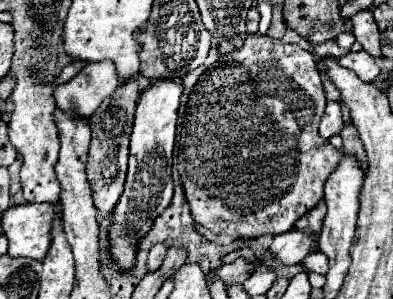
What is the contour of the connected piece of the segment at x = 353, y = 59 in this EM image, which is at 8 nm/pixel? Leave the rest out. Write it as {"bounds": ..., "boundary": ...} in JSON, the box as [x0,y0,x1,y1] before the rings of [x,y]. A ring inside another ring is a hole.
{"bounds":[338,51,376,83],"boundary":[[[360,51],[360,53],[348,53],[338,63],[342,67],[354,71],[366,83],[372,83],[376,79],[376,61],[368,53],[364,53],[364,51]]]}

